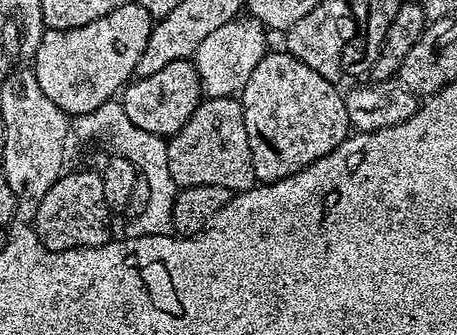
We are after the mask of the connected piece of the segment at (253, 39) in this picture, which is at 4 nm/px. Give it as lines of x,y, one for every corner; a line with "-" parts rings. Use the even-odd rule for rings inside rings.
235,18
224,22
217,30
212,30
204,42
194,51
192,60
198,66
198,77
202,80
202,90
207,97
237,97
248,78
252,78
252,70
264,58
268,51
266,45
267,29
260,21
253,18

